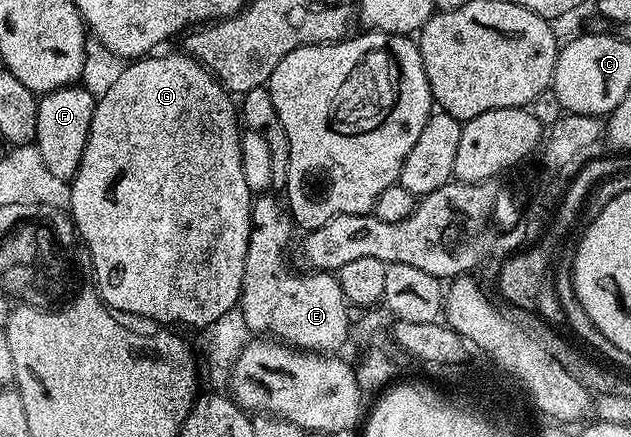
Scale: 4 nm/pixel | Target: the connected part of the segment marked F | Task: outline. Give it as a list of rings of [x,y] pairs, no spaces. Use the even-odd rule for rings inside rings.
[[[74,84],[52,90],[50,94],[40,95],[37,104],[36,148],[52,174],[65,182],[77,175],[77,169],[83,160],[83,148],[87,148],[91,132],[91,116],[97,107],[95,94],[83,87],[84,85]]]

